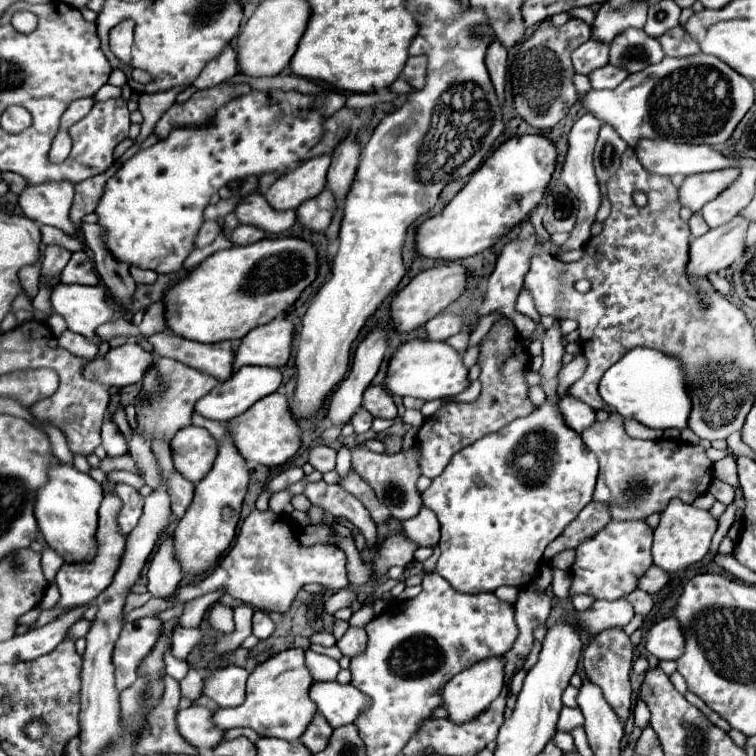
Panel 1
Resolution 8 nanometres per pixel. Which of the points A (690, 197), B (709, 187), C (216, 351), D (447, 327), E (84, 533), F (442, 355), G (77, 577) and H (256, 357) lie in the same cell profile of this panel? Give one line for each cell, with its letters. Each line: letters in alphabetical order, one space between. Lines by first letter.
A B
C
D
E
F
G
H

